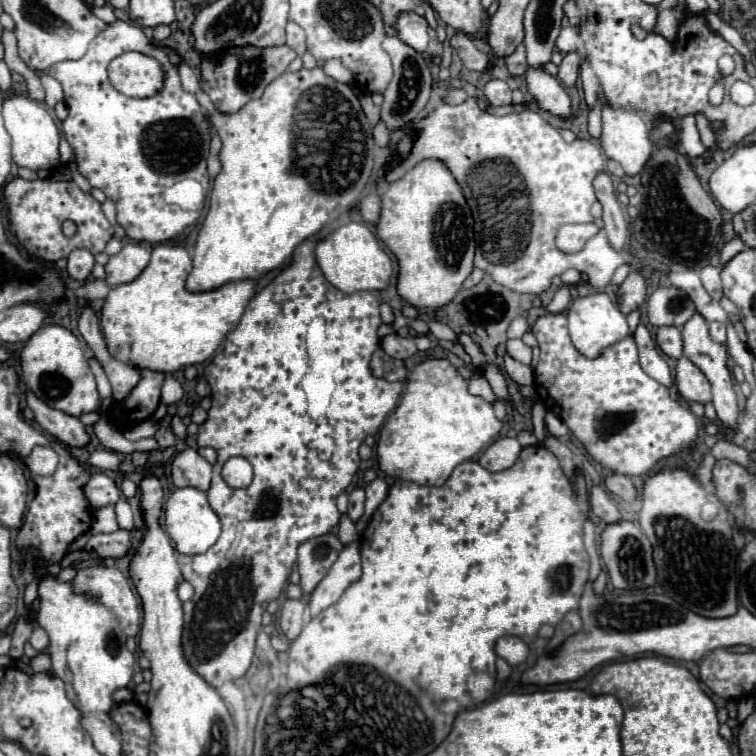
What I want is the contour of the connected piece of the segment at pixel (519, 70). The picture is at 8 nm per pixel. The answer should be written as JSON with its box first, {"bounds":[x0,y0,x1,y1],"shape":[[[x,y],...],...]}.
{"bounds":[505,44,527,76],"shape":[[[519,44],[517,50],[505,58],[505,64],[507,64],[507,68],[509,68],[509,74],[521,76],[521,74],[527,70],[527,54],[525,54],[525,46]]]}

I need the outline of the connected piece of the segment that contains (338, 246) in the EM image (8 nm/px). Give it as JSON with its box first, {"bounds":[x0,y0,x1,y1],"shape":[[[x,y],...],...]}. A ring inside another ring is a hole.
{"bounds":[315,222,393,292],"shape":[[[349,222],[333,232],[329,232],[315,248],[317,264],[323,270],[325,278],[337,286],[341,292],[359,292],[359,290],[385,290],[391,282],[393,260],[383,250],[375,234],[363,222]]]}

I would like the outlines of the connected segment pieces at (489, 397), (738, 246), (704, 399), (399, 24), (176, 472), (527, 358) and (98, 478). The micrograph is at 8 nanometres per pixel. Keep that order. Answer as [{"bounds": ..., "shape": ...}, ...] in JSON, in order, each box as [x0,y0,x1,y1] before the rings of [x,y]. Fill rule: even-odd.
[{"bounds":[469,376,497,402],"shape":[[[485,376],[471,378],[469,380],[469,392],[477,394],[477,396],[483,396],[487,402],[495,402],[497,400],[497,396],[493,394],[493,390],[491,390],[491,386],[489,386],[489,382],[487,382]]]},{"bounds":[721,238,747,264],"shape":[[[729,238],[725,244],[723,244],[723,248],[721,248],[721,264],[725,264],[725,262],[729,262],[735,254],[739,254],[741,250],[745,250],[747,248],[747,244],[741,240],[741,238]]]},{"bounds":[675,358,711,404],"shape":[[[679,358],[677,360],[677,372],[675,372],[675,386],[677,392],[687,400],[687,402],[699,402],[707,404],[711,402],[711,386],[707,378],[689,362],[689,358]]]},{"bounds":[395,11,429,44],"shape":[[[414,11],[400,13],[395,26],[398,37],[406,44],[407,34],[429,34],[426,18],[417,15]]]},{"bounds":[171,448,213,492],"shape":[[[185,448],[175,456],[171,464],[171,480],[175,488],[197,488],[201,492],[209,490],[213,475],[213,465],[197,454],[193,448]]]},{"bounds":[505,338,531,364],"shape":[[[519,338],[507,340],[505,348],[507,348],[507,354],[513,356],[515,360],[519,360],[523,364],[531,364],[531,348],[527,344],[523,344],[523,340],[519,340]]]},{"bounds":[85,472,121,508],"shape":[[[97,472],[91,476],[91,480],[85,486],[85,494],[91,502],[93,508],[103,508],[103,506],[111,506],[121,498],[121,490],[119,486],[113,482],[113,478],[105,476],[103,472]]]}]

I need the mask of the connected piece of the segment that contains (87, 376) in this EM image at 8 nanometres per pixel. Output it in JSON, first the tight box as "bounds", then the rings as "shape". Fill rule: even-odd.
{"bounds":[19,324,101,416],"shape":[[[45,324],[27,340],[19,356],[25,386],[29,386],[29,390],[37,394],[37,398],[41,398],[47,406],[71,416],[93,412],[101,402],[93,382],[93,372],[81,348],[81,340],[63,326]]]}

